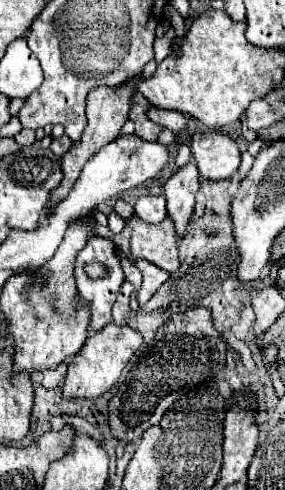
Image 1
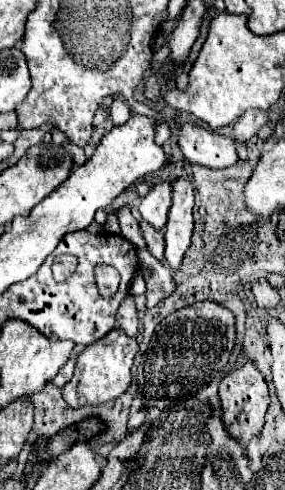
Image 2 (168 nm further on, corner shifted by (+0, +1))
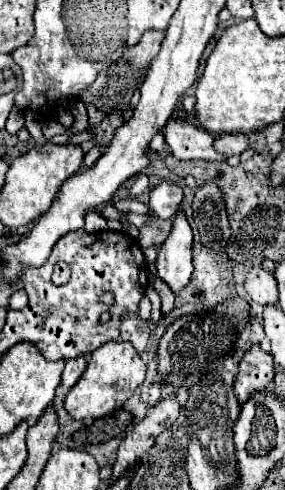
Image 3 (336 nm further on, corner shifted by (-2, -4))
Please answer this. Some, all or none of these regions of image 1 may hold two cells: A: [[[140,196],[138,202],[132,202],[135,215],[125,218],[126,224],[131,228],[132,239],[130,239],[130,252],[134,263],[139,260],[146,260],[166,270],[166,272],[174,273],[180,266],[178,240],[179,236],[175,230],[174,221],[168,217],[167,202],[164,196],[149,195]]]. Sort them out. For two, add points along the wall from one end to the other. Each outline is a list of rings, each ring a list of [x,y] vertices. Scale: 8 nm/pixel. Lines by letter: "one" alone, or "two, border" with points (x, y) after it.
A: two, border (135, 215), (150, 223), (157, 223), (167, 217)

